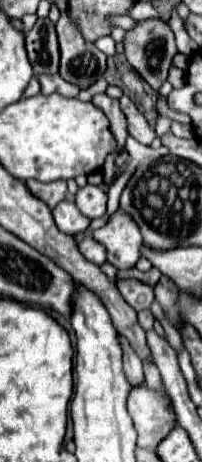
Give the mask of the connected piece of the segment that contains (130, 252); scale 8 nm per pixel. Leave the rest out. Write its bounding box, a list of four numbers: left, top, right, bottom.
[93,209,141,269]

